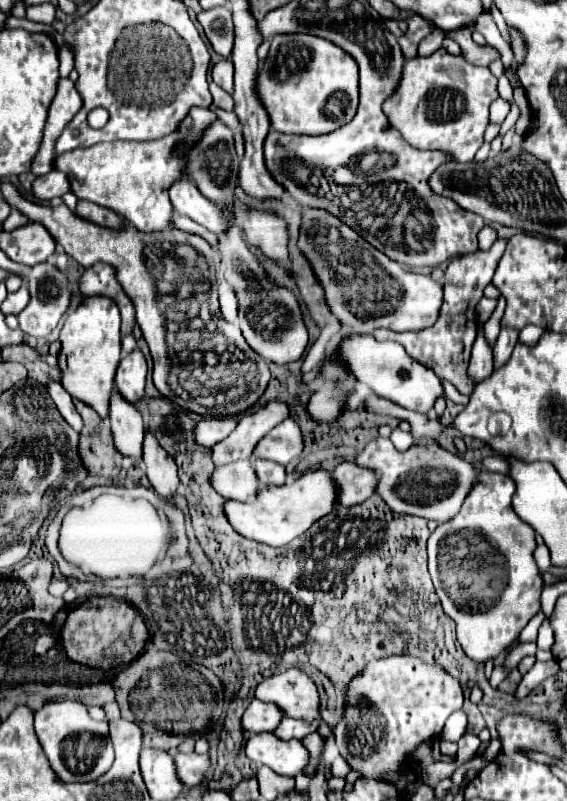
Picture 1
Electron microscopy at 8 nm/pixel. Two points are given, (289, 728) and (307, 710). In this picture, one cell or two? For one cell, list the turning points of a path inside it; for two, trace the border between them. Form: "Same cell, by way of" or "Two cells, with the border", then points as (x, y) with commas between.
Two cells, with the border (285, 715), (289, 716), (290, 718), (301, 719), (301, 721), (311, 723), (318, 722), (319, 727), (317, 727), (317, 731)

